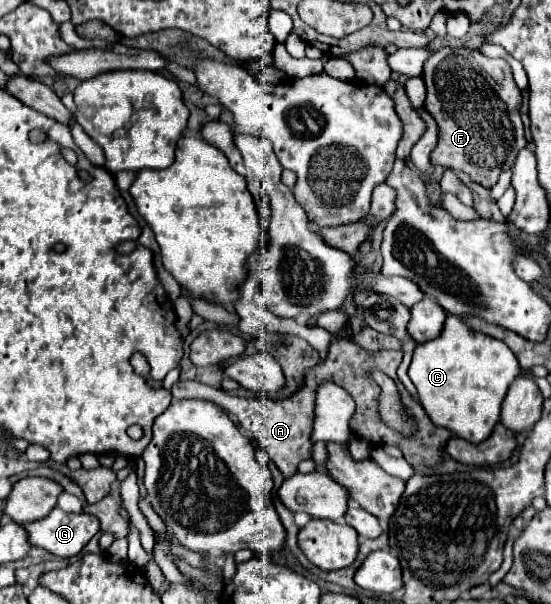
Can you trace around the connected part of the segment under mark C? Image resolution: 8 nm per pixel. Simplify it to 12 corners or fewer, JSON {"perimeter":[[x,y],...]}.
{"perimeter":[[448,314],[408,376],[436,426],[478,444],[522,368]]}

